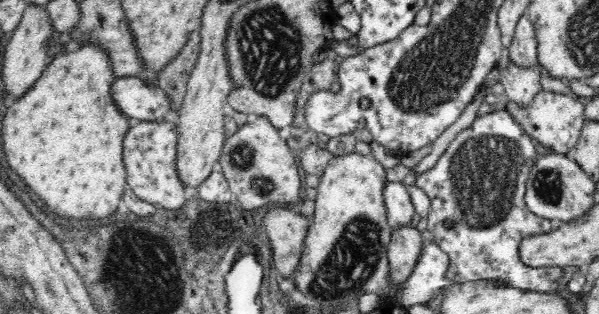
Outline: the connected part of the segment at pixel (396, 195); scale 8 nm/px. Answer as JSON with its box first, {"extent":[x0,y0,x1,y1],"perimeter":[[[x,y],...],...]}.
{"extent":[384,182,417,229],"perimeter":[[[387,182],[384,185],[384,205],[386,206],[388,223],[396,229],[398,225],[414,225],[417,212],[412,205],[406,185],[402,182]]]}

